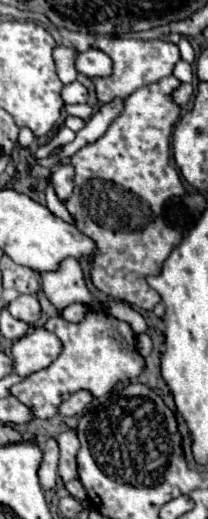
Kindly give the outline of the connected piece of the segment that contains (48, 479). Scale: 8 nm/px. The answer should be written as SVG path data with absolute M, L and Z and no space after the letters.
M50 438L44 446L44 458L38 468L40 486L44 488L44 492L50 492L56 486L56 476L58 476L56 472L58 472L58 444L54 438Z

